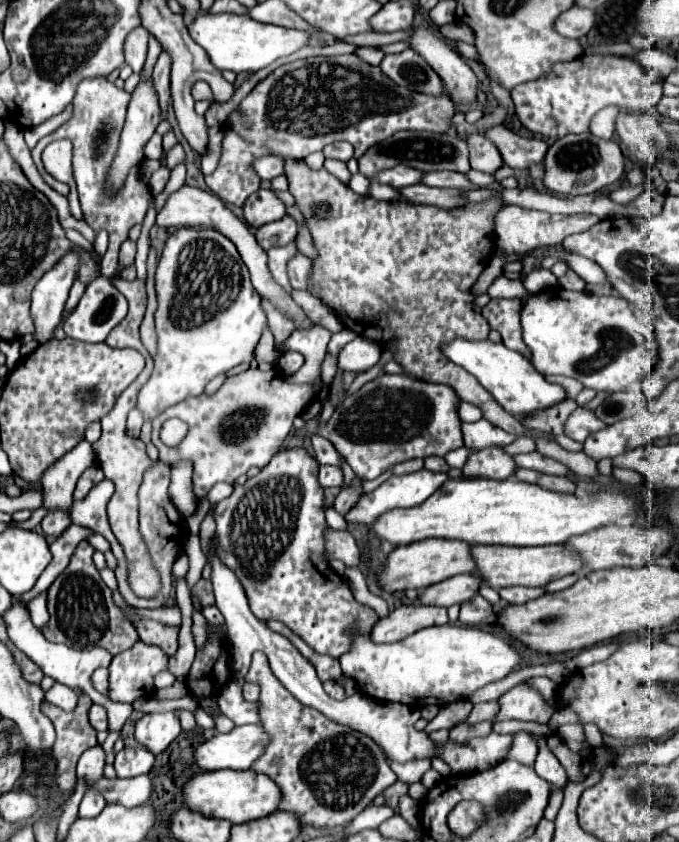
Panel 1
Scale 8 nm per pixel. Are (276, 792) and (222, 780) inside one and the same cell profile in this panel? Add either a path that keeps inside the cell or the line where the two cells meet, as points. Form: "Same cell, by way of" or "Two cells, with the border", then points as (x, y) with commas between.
Same cell, by way of (237, 793)

